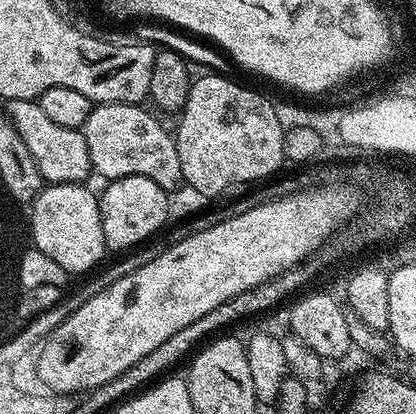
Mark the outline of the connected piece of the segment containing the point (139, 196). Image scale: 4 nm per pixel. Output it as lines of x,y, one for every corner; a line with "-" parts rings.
130,176
120,180
110,181
107,189
101,192
101,230
105,234
108,249
115,254
123,254
134,250
144,242
152,239
163,223
168,223
167,195
168,193
157,182
140,176

